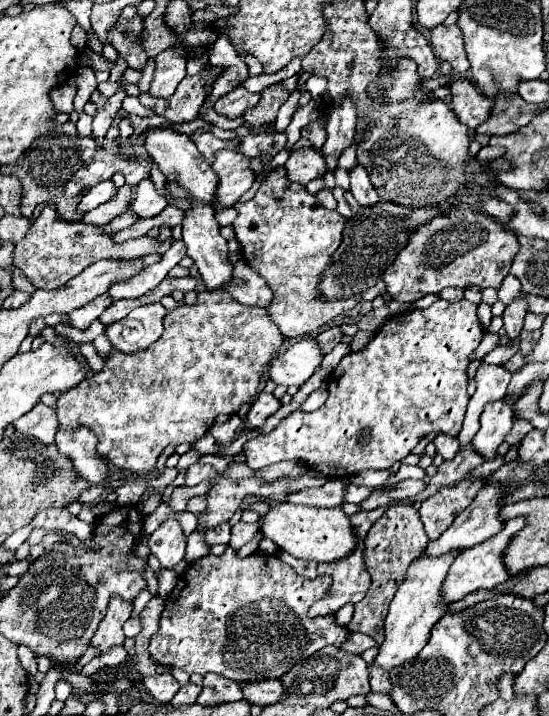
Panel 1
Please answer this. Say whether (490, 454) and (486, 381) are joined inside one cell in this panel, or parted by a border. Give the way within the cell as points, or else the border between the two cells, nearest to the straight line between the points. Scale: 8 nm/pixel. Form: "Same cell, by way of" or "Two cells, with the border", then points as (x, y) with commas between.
Two cells, with the border (472, 444), (472, 440), (474, 440), (475, 435), (477, 435), (480, 429), (481, 413), (483, 413), (488, 404), (494, 403), (495, 401), (503, 400)

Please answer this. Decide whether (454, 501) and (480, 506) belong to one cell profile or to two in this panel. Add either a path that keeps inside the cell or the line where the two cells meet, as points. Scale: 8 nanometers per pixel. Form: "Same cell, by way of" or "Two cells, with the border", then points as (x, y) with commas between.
Two cells, with the border (439, 538), (444, 533), (444, 530), (447, 530), (448, 526), (455, 520), (455, 517), (470, 505), (470, 502), (475, 499), (477, 493), (486, 484)

